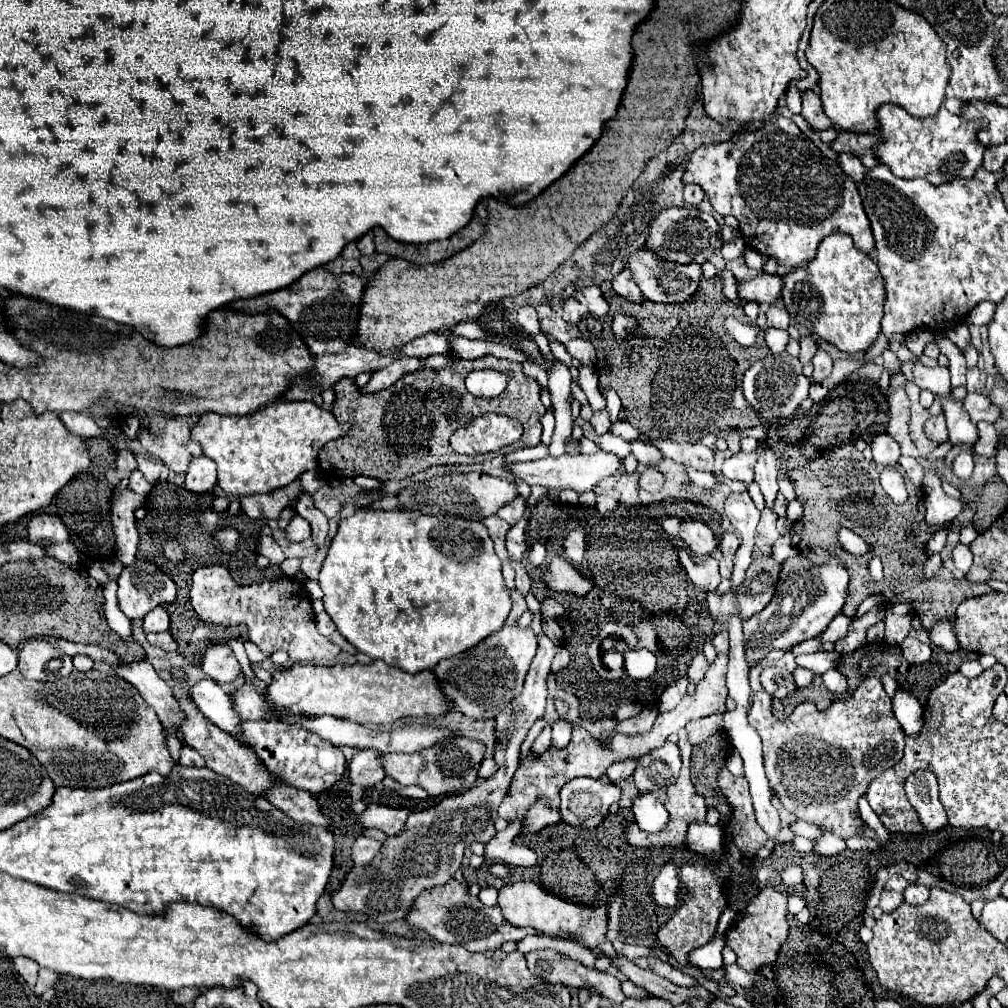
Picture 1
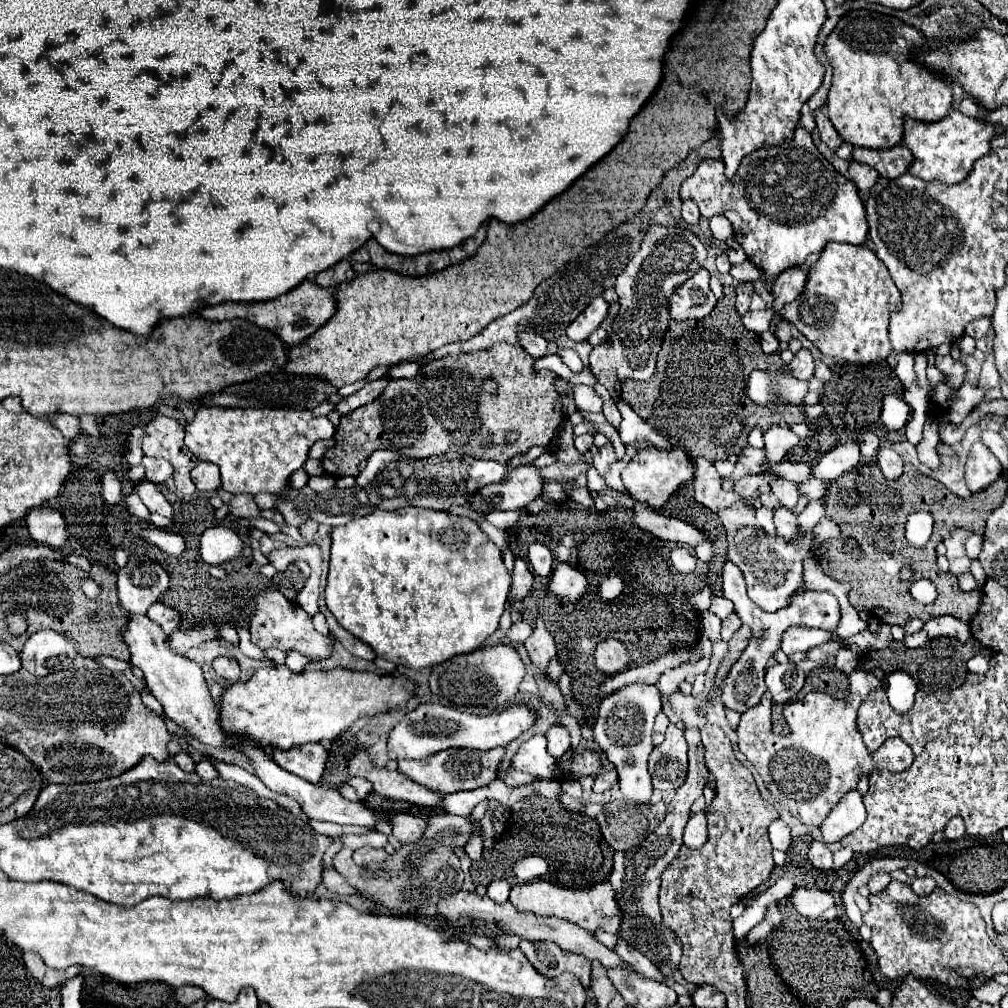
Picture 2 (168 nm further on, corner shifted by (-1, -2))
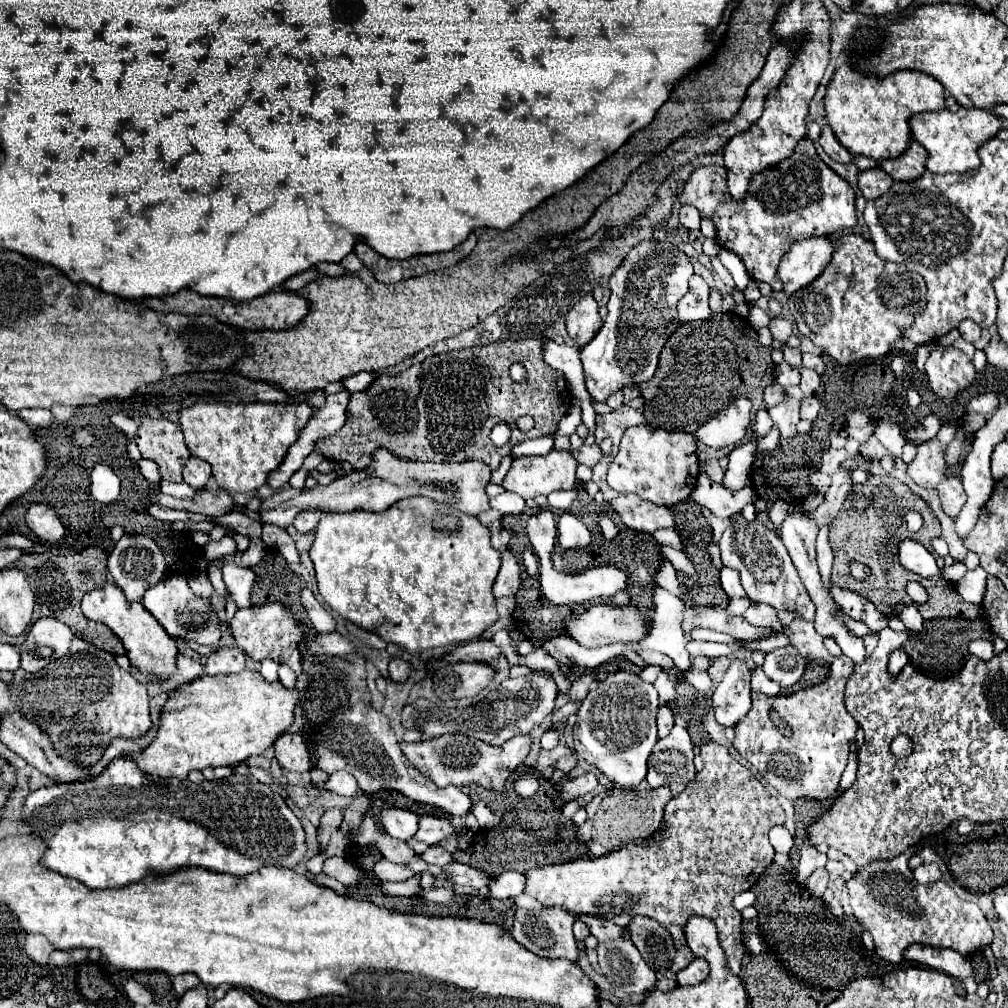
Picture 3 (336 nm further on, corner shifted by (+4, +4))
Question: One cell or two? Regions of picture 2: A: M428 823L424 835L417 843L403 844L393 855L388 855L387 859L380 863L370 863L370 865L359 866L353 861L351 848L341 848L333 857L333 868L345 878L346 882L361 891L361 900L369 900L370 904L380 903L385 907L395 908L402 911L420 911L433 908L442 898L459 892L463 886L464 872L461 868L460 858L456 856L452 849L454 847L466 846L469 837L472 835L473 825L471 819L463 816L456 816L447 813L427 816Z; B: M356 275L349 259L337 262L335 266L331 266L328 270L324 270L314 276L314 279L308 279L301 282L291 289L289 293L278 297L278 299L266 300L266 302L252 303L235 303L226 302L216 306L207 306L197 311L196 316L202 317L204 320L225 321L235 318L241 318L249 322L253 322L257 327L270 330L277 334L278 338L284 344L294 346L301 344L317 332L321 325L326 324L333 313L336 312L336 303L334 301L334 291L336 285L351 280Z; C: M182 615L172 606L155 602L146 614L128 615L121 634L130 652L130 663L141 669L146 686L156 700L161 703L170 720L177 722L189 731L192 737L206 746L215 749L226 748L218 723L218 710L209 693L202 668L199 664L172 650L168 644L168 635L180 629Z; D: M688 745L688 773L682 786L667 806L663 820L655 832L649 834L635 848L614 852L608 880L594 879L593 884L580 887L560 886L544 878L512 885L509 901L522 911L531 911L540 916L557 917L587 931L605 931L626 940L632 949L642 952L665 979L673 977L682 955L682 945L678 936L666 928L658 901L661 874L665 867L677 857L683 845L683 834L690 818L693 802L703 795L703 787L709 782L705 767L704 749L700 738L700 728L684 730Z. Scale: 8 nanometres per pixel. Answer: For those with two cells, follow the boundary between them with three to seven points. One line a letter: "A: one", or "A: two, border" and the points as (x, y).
A: one
B: two, border (314, 279), (318, 285), (331, 287), (334, 290)
C: two, border (145, 614), (157, 624), (167, 635)
D: two, border (608, 879), (614, 890), (616, 901), (622, 910), (622, 920), (617, 932), (618, 934)

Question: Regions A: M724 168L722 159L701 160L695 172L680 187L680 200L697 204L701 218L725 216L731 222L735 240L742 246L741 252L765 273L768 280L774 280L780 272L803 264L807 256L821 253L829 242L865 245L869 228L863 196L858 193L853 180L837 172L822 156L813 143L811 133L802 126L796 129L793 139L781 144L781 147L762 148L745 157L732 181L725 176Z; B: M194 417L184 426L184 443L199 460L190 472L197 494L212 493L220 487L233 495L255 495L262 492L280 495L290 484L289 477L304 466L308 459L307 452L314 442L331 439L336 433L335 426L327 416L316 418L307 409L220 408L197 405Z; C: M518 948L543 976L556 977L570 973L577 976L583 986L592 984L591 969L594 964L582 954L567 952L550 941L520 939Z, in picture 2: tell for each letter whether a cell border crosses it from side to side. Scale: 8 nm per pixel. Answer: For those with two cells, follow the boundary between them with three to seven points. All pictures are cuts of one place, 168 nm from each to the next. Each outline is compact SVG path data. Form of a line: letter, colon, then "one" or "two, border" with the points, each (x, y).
A: one
B: two, border (199, 461), (210, 461), (219, 469), (220, 486)
C: one

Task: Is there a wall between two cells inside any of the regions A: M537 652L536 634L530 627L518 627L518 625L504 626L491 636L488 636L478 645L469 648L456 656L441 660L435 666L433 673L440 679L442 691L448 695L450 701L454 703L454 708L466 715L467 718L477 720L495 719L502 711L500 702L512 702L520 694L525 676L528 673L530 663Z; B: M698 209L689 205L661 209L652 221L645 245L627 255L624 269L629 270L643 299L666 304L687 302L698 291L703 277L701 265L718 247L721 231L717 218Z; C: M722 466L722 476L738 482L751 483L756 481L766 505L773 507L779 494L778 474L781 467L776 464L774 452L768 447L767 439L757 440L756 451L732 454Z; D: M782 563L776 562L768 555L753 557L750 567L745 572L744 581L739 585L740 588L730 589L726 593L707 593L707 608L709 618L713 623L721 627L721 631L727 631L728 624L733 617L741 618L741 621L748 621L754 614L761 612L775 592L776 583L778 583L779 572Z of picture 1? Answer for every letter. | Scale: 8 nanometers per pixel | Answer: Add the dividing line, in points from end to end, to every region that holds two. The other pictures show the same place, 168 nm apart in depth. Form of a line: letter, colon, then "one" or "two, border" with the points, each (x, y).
A: one
B: two, border (644, 245), (654, 249), (665, 259), (679, 263), (695, 261), (701, 264)
C: two, border (756, 450), (756, 459), (753, 466), (754, 480)
D: one

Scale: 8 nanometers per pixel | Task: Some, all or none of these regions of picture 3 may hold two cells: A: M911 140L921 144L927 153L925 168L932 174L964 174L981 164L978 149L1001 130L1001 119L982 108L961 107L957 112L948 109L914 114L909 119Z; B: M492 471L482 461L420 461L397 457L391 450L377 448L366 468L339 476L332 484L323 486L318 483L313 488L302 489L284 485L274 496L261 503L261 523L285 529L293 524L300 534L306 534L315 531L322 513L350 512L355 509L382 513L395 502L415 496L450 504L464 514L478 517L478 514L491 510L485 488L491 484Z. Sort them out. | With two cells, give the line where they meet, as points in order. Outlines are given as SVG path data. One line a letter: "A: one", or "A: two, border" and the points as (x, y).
A: one
B: two, border (321, 513), (318, 509), (305, 509), (293, 520), (293, 523)

